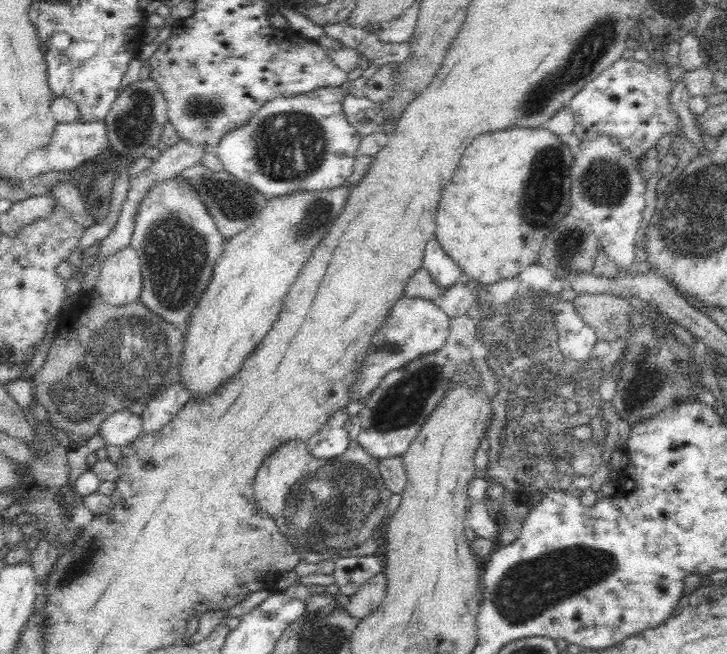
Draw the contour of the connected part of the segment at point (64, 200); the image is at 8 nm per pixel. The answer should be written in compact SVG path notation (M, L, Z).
M62 180L51 189L46 196L53 196L56 204L63 206L66 212L84 229L92 226L96 222L96 217L88 213L84 195L72 183Z

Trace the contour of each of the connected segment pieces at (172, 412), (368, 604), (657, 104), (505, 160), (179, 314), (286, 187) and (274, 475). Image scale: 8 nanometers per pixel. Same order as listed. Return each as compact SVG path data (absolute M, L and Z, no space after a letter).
M177 381L169 388L162 388L153 400L150 400L142 412L142 435L161 430L190 400L190 393Z
M380 572L363 584L358 592L349 597L349 603L342 610L343 615L353 617L355 622L370 616L370 613L374 612L383 601L386 589L386 575Z
M620 58L610 68L600 72L594 80L587 82L580 92L576 92L569 102L574 113L574 121L576 121L572 134L576 134L581 141L592 140L600 135L616 136L620 139L622 149L628 149L630 155L637 158L642 157L648 149L656 146L657 141L665 134L669 134L671 138L677 136L677 133L684 134L670 103L673 87L667 67L668 64L665 62L664 64L645 65L634 58L630 60Z
M540 127L508 128L504 132L488 132L488 134L476 136L476 140L466 148L466 152L464 152L464 156L462 156L462 160L458 164L458 170L456 170L454 178L450 180L450 184L442 192L442 200L440 200L438 214L436 214L436 232L434 232L444 252L457 263L457 266L465 275L468 275L470 279L474 279L480 284L494 284L494 282L498 282L499 280L511 279L518 272L522 272L526 266L536 263L542 243L546 236L548 236L550 229L571 212L572 183L569 172L572 166L573 153L574 150L566 145L559 136L552 134L548 129L541 129Z
M179 176L158 182L157 186L154 186L140 202L136 220L134 220L132 238L130 238L130 246L140 257L143 285L139 300L150 311L184 332L187 328L188 317L192 314L206 285L210 282L214 263L220 256L225 240L226 238L218 232L215 220L206 210L201 197L190 187L190 184Z
M336 86L316 88L316 90L310 90L310 92L304 92L304 94L294 94L294 96L284 96L284 98L278 97L274 98L274 100L270 100L270 102L266 102L266 104L248 120L248 124L240 126L240 128L236 128L236 130L230 130L230 132L224 134L222 140L220 140L215 151L222 161L223 170L229 172L238 180L248 183L252 189L256 189L258 193L262 193L267 199L292 195L294 192L299 191L319 192L342 187L352 174L355 166L355 154L362 138L359 132L353 126L350 126L350 123L342 112L342 103L346 95L348 95L346 90L342 89L341 86Z
M349 416L349 420L346 420L344 429L347 431L349 437L349 446L341 456L334 456L334 458L328 458L328 460L314 458L310 455L310 451L307 448L307 442L302 440L288 440L284 442L282 446L278 446L274 452L264 462L262 466L258 468L256 472L256 478L254 478L254 494L256 494L256 500L258 500L258 506L262 510L266 510L276 522L278 522L278 529L280 533L287 539L287 541L300 553L300 560L306 562L317 563L323 560L336 560L338 558L338 553L341 550L350 550L359 546L360 544L366 542L369 538L373 538L379 544L378 556L382 556L383 561L386 561L386 534L388 532L388 520L392 516L393 512L388 515L388 505L389 505L389 491L385 488L384 479L380 475L380 470L378 469L378 464L380 460L374 459L374 457L368 455L360 444L358 444L358 436L362 430L361 419L359 416Z

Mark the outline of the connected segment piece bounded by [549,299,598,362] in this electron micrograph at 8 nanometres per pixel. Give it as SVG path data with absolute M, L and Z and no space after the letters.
M558 299L549 312L554 316L554 335L558 337L560 353L578 362L586 361L598 341L593 328L582 322L570 301Z

